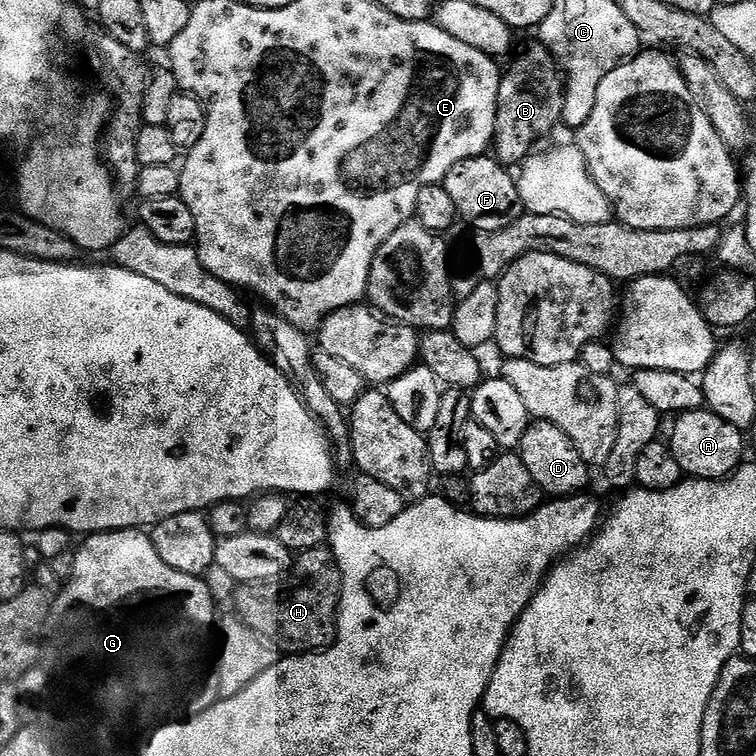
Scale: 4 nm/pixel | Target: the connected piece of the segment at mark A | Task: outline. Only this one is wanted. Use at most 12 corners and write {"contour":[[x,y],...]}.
{"contour":[[707,407],[681,412],[666,443],[685,477],[727,480],[745,433]]}

